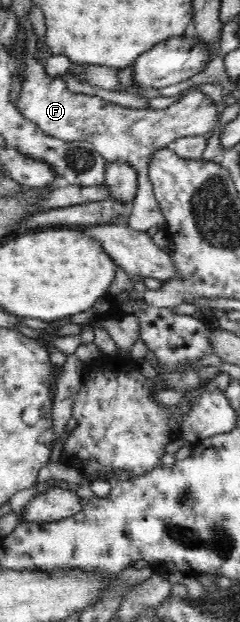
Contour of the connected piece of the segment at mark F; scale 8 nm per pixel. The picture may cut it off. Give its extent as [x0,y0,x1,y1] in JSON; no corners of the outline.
[16,56,221,251]

